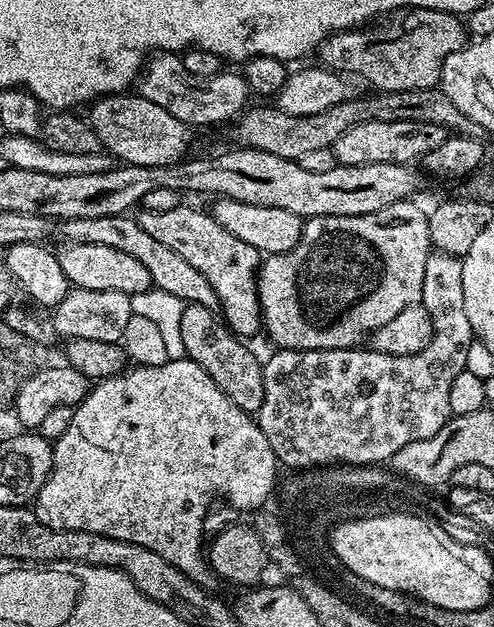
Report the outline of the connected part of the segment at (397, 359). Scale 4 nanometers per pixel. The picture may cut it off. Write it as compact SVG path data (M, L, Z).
M433 251L426 258L426 274L422 274L422 292L420 303L430 322L432 323L432 336L428 339L428 344L414 354L405 356L391 356L381 352L365 350L360 352L359 347L355 348L323 348L322 350L302 350L301 348L282 348L273 351L273 356L269 360L263 361L264 381L262 382L262 406L258 413L258 423L262 434L266 434L266 442L270 442L270 450L274 450L277 461L284 464L289 470L309 470L319 469L321 466L339 466L342 464L363 464L365 466L376 466L381 462L388 462L392 455L399 448L404 448L407 444L419 445L421 442L434 438L438 430L448 421L452 415L450 410L450 382L464 368L464 351L472 343L472 327L466 318L466 308L462 302L462 266L461 257L451 256L445 252Z

